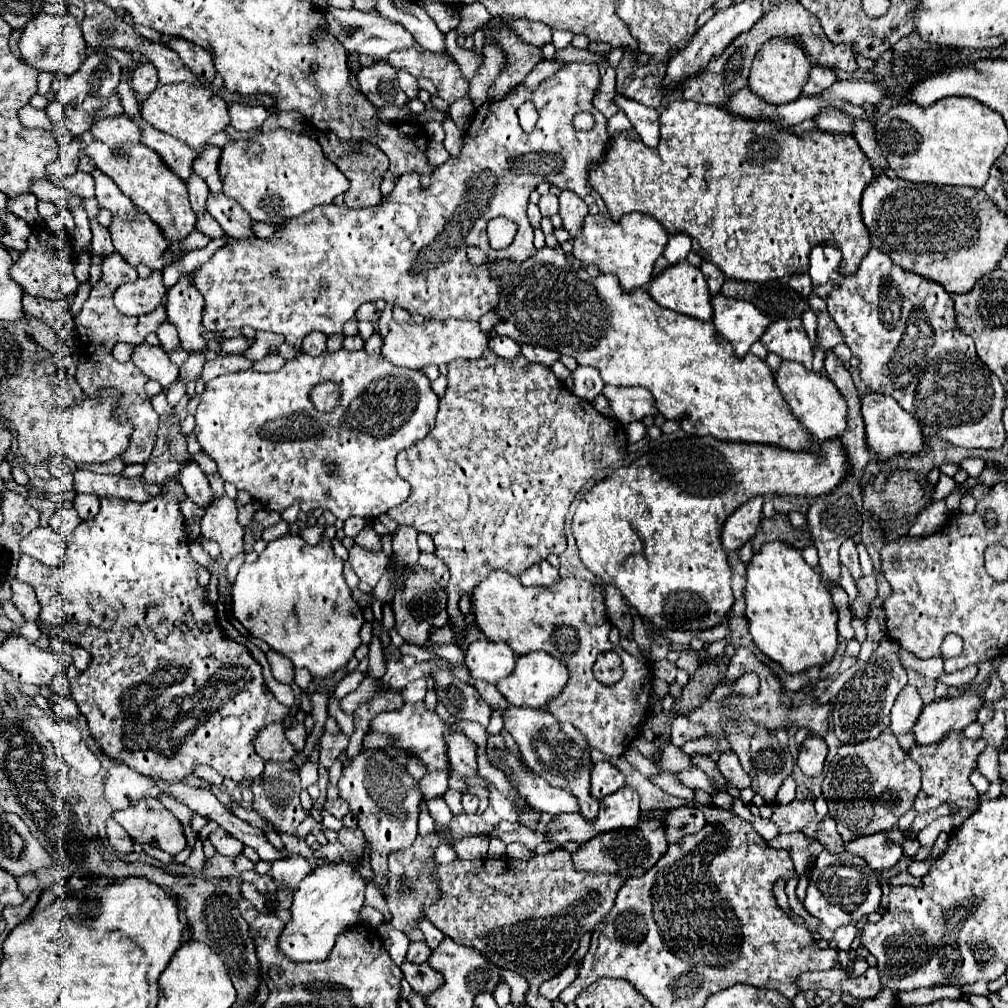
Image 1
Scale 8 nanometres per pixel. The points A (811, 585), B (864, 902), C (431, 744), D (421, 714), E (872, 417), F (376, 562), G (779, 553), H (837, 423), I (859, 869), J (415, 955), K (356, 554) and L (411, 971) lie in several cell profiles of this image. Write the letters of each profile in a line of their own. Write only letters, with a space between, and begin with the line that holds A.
A G
B I
C D
E
F K
H
J
L

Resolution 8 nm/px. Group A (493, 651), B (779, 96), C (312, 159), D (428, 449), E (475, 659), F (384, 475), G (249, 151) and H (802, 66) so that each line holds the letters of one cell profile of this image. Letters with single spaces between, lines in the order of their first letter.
A E
B H
C G
D
F

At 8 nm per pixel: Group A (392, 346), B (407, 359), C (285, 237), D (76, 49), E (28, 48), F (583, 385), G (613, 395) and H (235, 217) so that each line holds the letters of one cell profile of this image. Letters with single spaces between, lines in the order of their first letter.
A B
C
D E
F
G
H

